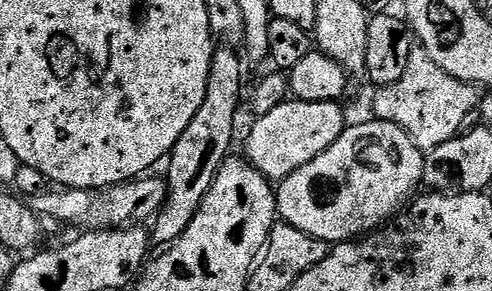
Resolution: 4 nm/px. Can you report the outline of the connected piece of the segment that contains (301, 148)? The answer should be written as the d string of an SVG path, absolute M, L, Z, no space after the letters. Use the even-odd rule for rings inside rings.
M295 98L285 100L282 106L270 110L270 114L259 117L248 132L246 159L267 180L279 182L294 170L314 162L335 140L344 133L346 121L341 105L330 102L302 102Z

